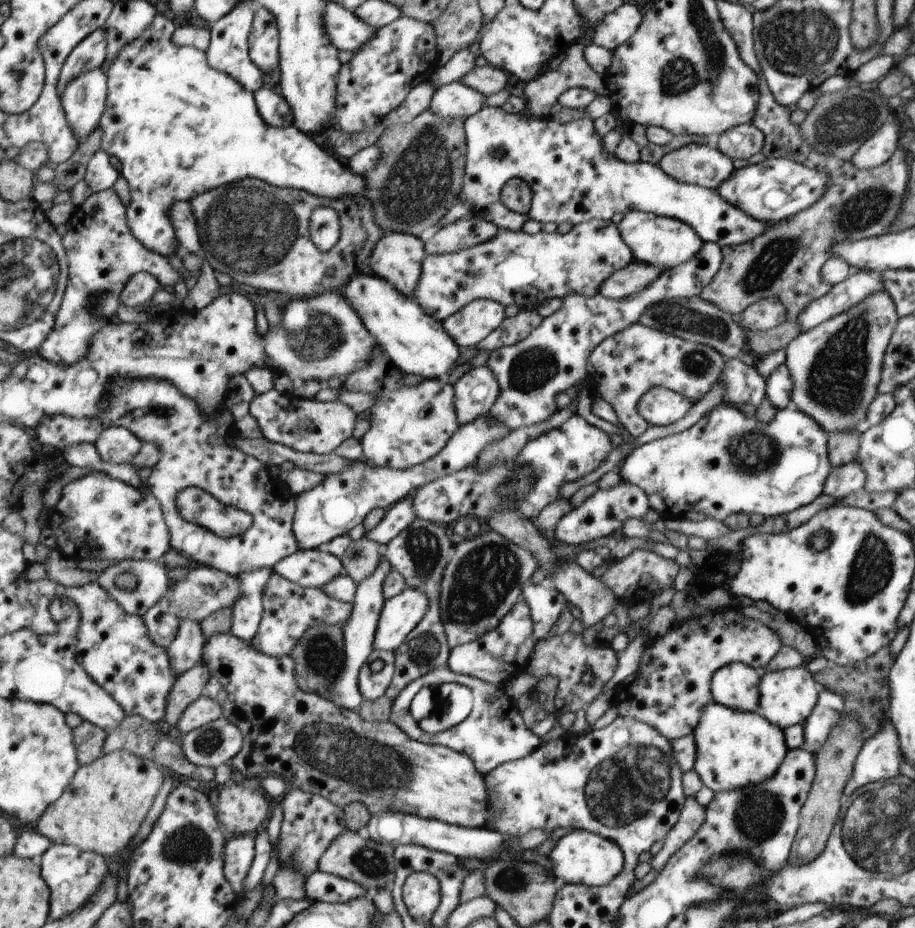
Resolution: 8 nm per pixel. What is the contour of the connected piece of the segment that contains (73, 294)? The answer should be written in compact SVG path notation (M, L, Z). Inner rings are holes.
M115 190L93 193L75 211L62 239L69 259L69 281L53 331L37 351L53 364L75 364L87 356L93 336L115 319L124 303L120 297L126 284L139 272L149 272L162 285L172 287L185 280L167 257L151 252L131 232L126 205Z

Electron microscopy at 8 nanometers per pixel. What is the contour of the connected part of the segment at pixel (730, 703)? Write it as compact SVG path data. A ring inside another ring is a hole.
M746 664L722 666L709 680L712 700L737 712L755 713L759 708L760 678L760 673Z

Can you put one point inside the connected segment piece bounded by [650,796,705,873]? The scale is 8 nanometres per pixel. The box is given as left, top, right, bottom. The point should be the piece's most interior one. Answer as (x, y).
(692, 814)

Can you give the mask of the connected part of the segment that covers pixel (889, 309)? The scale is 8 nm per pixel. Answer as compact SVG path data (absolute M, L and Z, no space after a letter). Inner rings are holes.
M881 290L815 328L800 332L784 348L784 364L794 382L791 406L813 418L827 434L862 431L865 412L878 393L883 350L897 323L894 301Z

